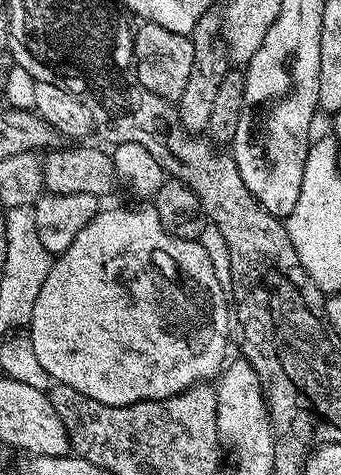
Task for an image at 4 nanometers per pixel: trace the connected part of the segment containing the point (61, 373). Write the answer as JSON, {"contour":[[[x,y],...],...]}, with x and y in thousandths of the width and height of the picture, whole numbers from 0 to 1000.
{"contour":[[[408,434],[419,436],[326,436],[317,444],[314,438],[293,442],[273,465],[261,465],[261,474],[249,474],[249,482],[214,499],[214,516],[202,516],[202,524],[179,531],[152,552],[144,583],[132,583],[120,617],[109,617],[109,636],[97,640],[97,667],[85,682],[97,743],[109,743],[109,760],[120,760],[132,785],[144,785],[152,802],[202,811],[202,819],[226,819],[232,827],[273,836],[273,844],[296,844],[296,853],[375,857],[440,840],[493,840],[566,811],[628,800],[657,779],[672,756],[666,712],[677,705],[677,684],[683,693],[683,655],[657,598],[651,604],[630,581],[630,554],[619,547],[616,533],[592,520],[584,503],[522,503],[499,495],[472,474],[452,434]]]}

